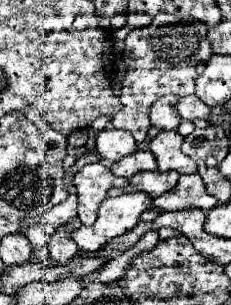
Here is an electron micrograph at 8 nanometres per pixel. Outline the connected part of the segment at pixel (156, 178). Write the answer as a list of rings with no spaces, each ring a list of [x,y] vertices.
[[[147,171],[147,173],[137,173],[135,177],[129,179],[129,185],[123,189],[111,189],[109,197],[117,197],[123,193],[131,193],[131,191],[145,191],[151,197],[159,197],[165,191],[173,189],[175,183],[179,179],[179,173],[175,171]]]

